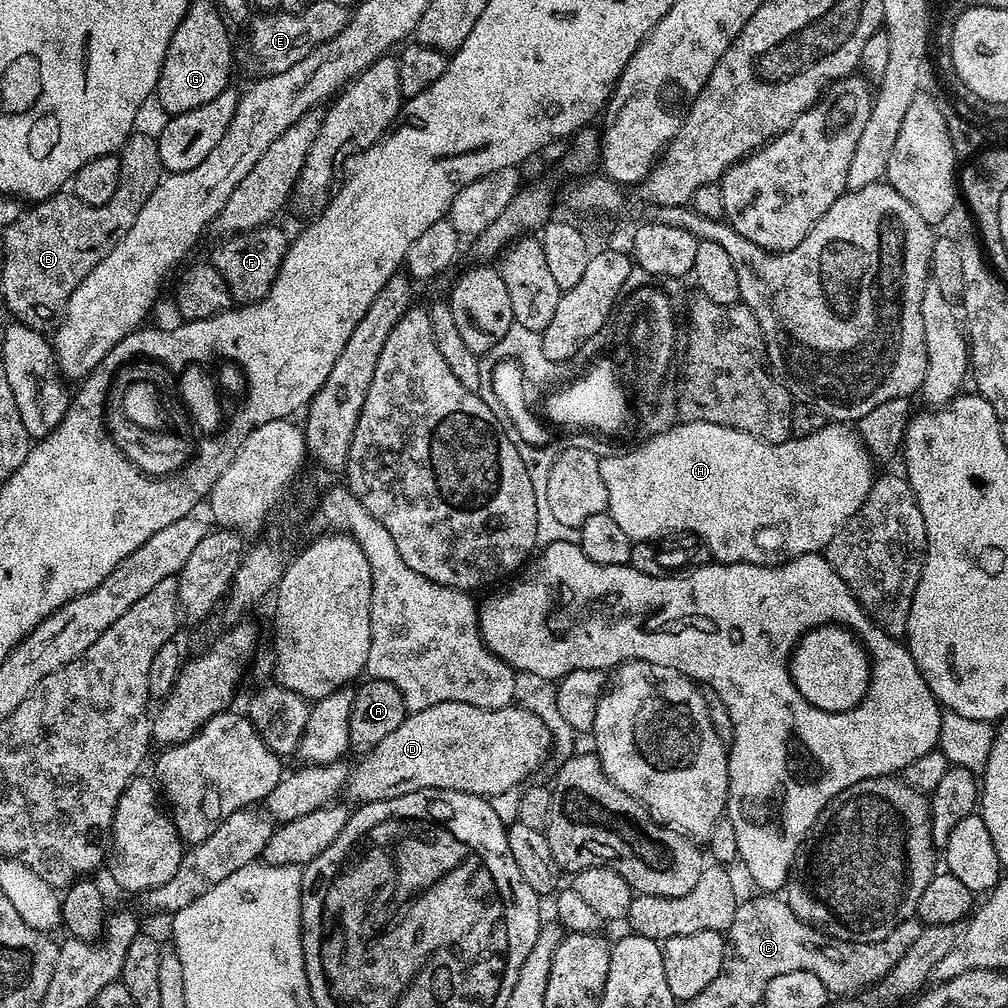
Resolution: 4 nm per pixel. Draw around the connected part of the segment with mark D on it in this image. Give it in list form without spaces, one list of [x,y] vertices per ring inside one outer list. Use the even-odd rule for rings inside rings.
[[[440,702],[421,712],[409,712],[402,726],[369,748],[361,759],[365,760],[349,775],[347,799],[362,805],[427,788],[462,790],[491,798],[519,789],[527,776],[543,766],[554,745],[538,714],[528,706],[516,707],[479,708],[466,702]]]

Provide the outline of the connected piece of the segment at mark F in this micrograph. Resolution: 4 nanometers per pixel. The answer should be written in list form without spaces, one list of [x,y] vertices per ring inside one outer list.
[[[270,223],[263,228],[229,235],[225,244],[220,244],[213,250],[210,262],[222,274],[222,278],[226,278],[228,288],[237,301],[257,304],[259,300],[266,298],[270,286],[276,281],[282,258],[288,252],[290,243],[290,236],[276,227],[275,223]]]

